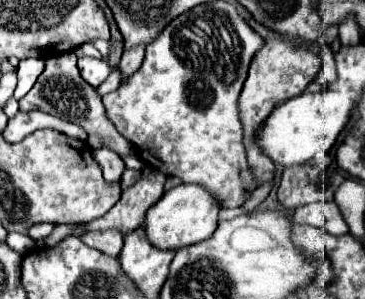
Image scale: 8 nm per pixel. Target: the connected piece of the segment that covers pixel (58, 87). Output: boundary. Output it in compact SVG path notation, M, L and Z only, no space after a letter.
M67 52L67 54L59 54L59 56L51 56L51 58L45 58L45 70L41 72L41 76L37 78L35 86L27 92L25 98L19 100L19 106L23 112L29 112L29 110L41 110L41 112L47 112L47 114L53 114L57 118L63 118L63 120L69 120L69 122L75 122L79 124L81 128L87 130L87 134L93 134L103 138L105 140L105 146L115 150L119 156L125 156L125 154L133 154L133 146L115 130L113 122L107 118L105 114L105 108L103 108L103 102L101 102L101 96L95 92L95 88L91 88L87 82L83 82L83 78L79 76L79 70L77 70L77 56L73 52Z

